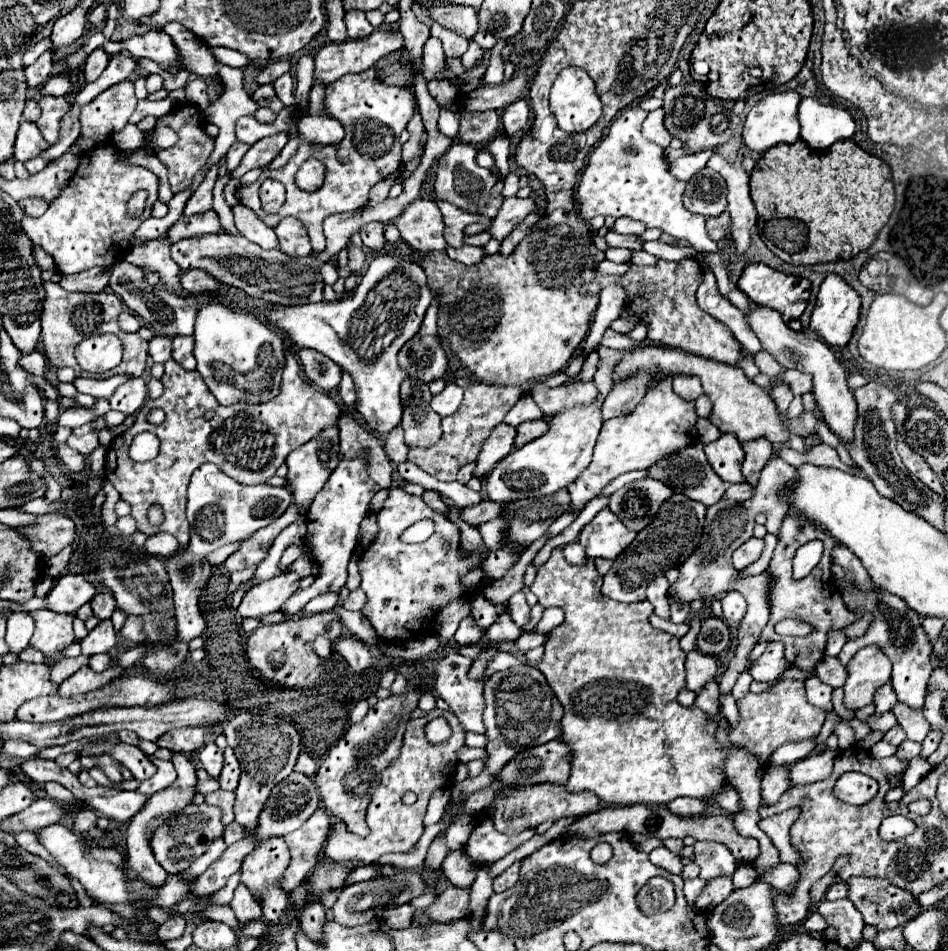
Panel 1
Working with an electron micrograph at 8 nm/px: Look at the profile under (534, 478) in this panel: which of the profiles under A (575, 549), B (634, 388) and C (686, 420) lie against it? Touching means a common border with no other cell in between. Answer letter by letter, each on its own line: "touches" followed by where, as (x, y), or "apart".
A: apart
B: touches (602, 402)
C: touches (591, 458)

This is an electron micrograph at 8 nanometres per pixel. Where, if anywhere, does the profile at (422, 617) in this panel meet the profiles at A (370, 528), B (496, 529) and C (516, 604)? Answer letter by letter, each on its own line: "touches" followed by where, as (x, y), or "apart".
A: touches (374, 535)
B: touches (488, 546)
C: apart

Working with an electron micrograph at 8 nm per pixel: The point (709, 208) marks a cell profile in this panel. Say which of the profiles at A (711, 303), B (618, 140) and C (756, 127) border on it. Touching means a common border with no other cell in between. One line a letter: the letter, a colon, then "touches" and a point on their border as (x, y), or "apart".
A: apart
B: touches (685, 206)
C: apart

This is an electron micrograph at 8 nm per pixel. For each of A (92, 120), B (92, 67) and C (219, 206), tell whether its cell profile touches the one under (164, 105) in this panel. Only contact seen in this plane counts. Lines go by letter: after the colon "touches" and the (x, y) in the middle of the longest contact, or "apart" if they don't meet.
A: touches (133, 111)
B: apart
C: apart

